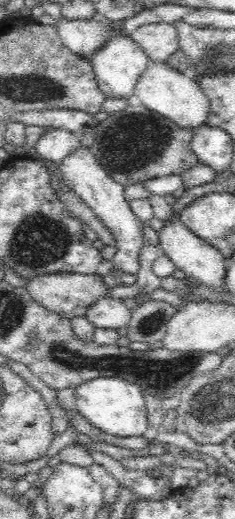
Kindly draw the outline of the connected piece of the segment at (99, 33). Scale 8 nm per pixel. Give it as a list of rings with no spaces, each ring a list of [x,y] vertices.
[[[59,16],[55,22],[60,39],[71,52],[91,59],[107,38],[105,26],[100,19],[69,20]]]

